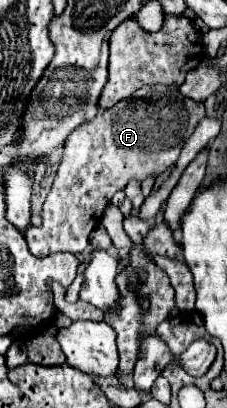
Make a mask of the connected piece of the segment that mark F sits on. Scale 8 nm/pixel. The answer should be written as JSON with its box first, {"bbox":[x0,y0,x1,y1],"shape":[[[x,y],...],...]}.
{"bbox":[24,84,206,256],"shape":[[[162,84],[142,86],[134,96],[120,100],[116,106],[108,110],[100,110],[98,116],[80,124],[80,128],[72,130],[68,140],[64,142],[62,160],[52,182],[52,188],[42,206],[42,224],[30,226],[24,230],[24,238],[34,256],[48,256],[56,252],[72,252],[80,254],[88,246],[90,232],[100,224],[104,208],[110,204],[114,192],[124,190],[130,180],[144,180],[148,176],[160,176],[164,170],[176,164],[184,142],[194,132],[196,124],[206,116],[204,102],[194,102],[188,96],[180,94]]]}

